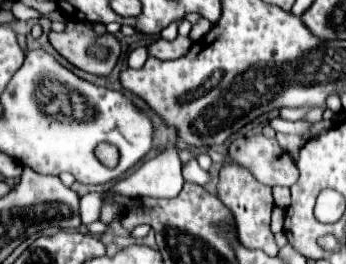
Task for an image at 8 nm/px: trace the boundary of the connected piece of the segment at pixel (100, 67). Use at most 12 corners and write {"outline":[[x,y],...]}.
{"outline":[[69,20],[49,42],[75,68],[109,76],[121,54],[119,40],[97,42],[111,50],[105,62],[87,56],[93,42],[89,22]]}

